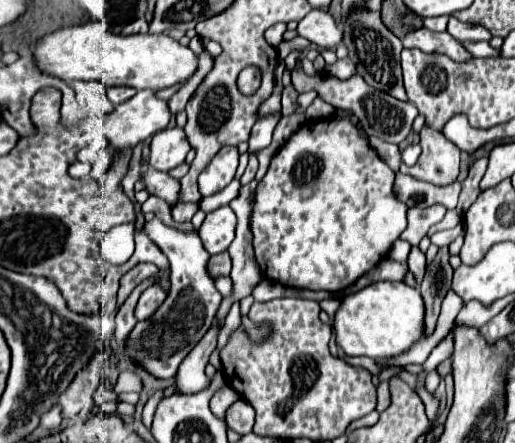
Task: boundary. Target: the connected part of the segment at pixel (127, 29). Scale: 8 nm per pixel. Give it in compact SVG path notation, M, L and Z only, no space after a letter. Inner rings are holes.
M137 18L136 20L130 22L128 26L125 26L122 30L122 34L140 34L148 32L148 22L144 18Z

